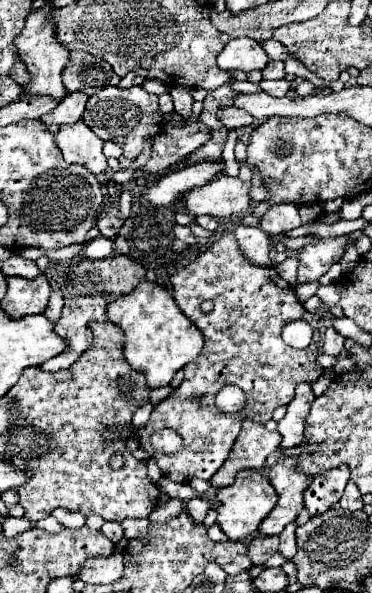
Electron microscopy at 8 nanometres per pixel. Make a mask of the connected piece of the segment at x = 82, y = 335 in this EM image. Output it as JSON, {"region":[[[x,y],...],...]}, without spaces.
{"region":[[[113,254],[103,260],[81,260],[79,264],[71,266],[67,270],[65,278],[59,282],[59,288],[65,296],[65,306],[63,306],[61,318],[55,324],[55,332],[59,336],[67,338],[69,346],[65,348],[65,352],[43,362],[39,368],[43,368],[45,372],[57,372],[57,370],[71,366],[83,354],[83,350],[87,350],[87,346],[91,346],[93,334],[91,334],[89,324],[107,320],[105,306],[109,302],[113,302],[117,296],[129,294],[143,280],[145,280],[145,268],[139,262],[135,262],[123,254]]]}

